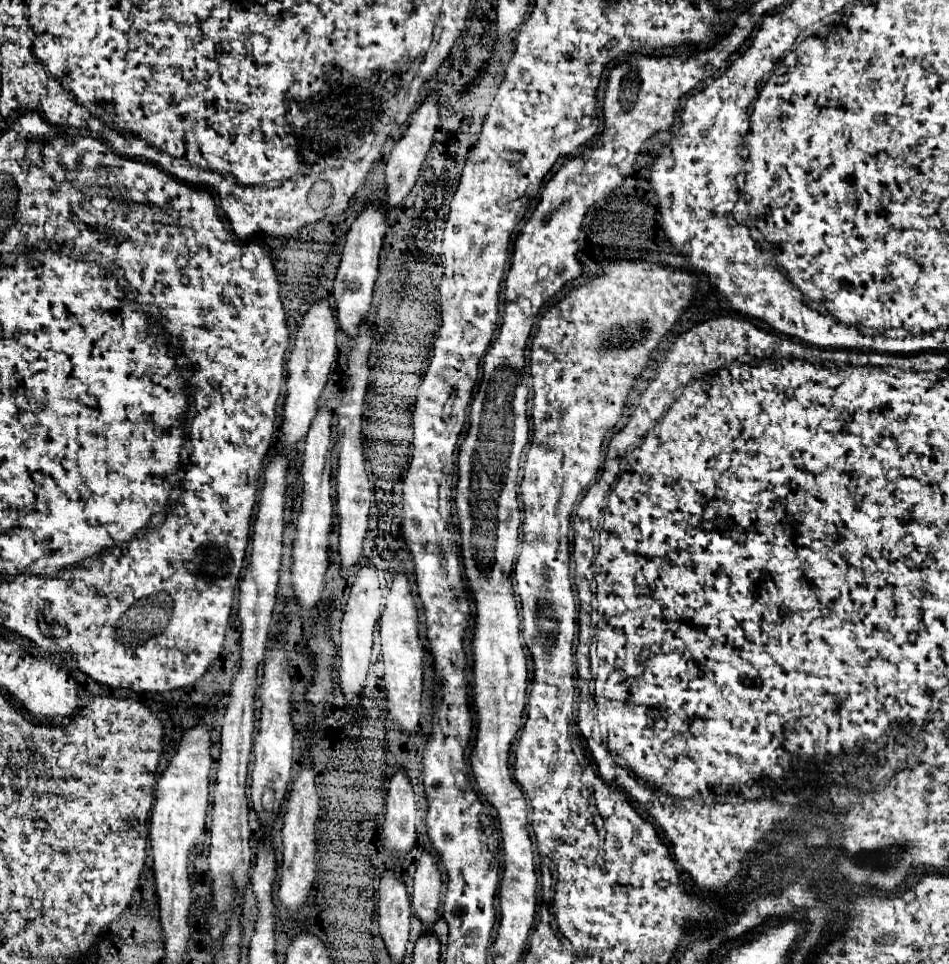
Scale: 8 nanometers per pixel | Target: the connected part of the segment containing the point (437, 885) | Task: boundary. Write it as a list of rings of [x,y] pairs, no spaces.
[[[423,851],[421,859],[417,861],[417,871],[413,875],[411,903],[427,931],[435,925],[433,921],[437,917],[437,907],[441,901],[441,887],[443,881],[441,881],[439,863],[429,851]]]

